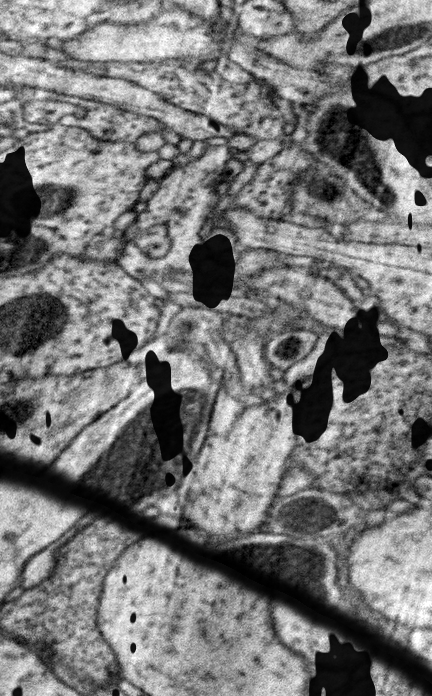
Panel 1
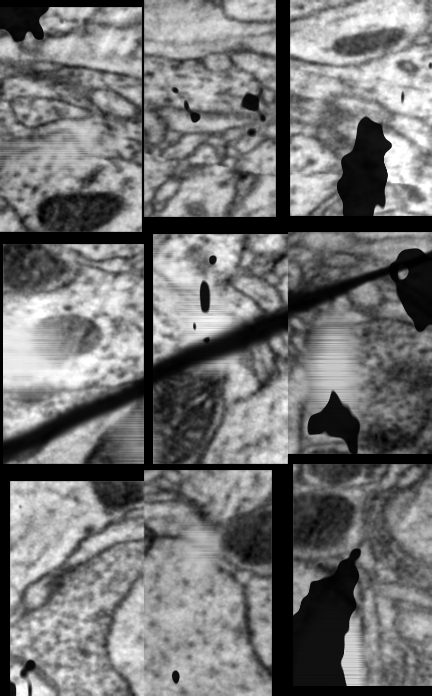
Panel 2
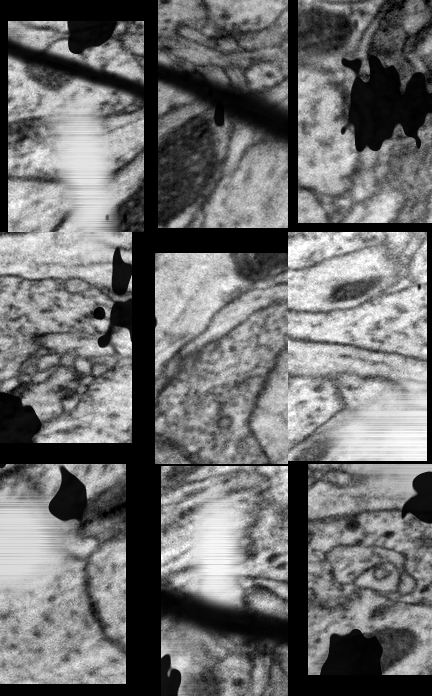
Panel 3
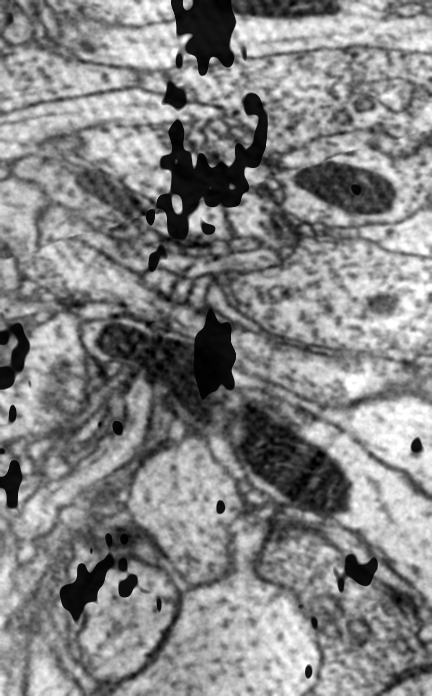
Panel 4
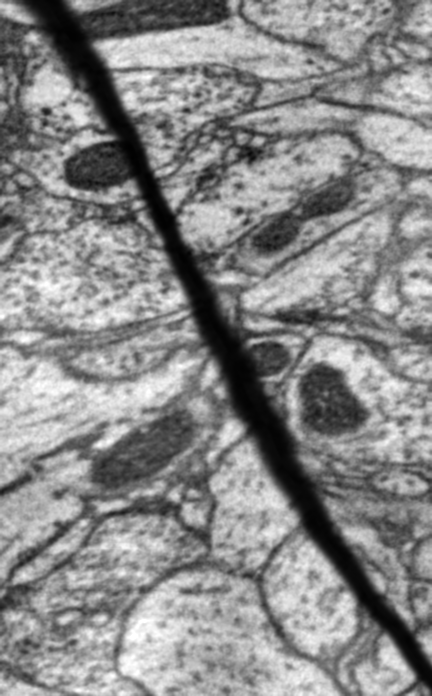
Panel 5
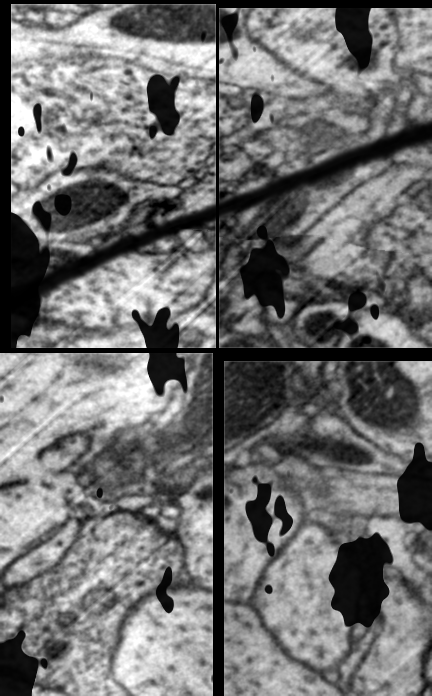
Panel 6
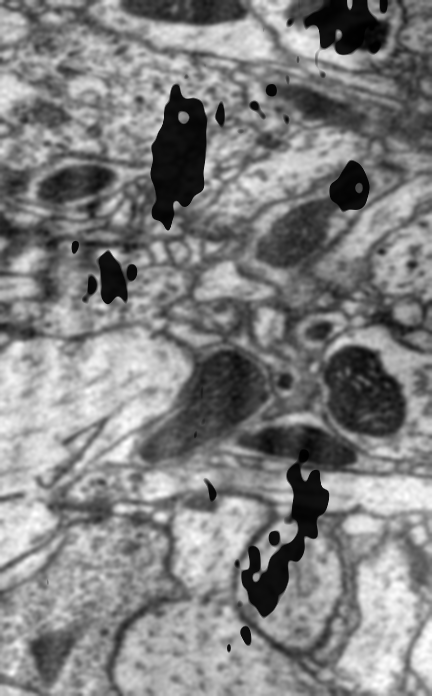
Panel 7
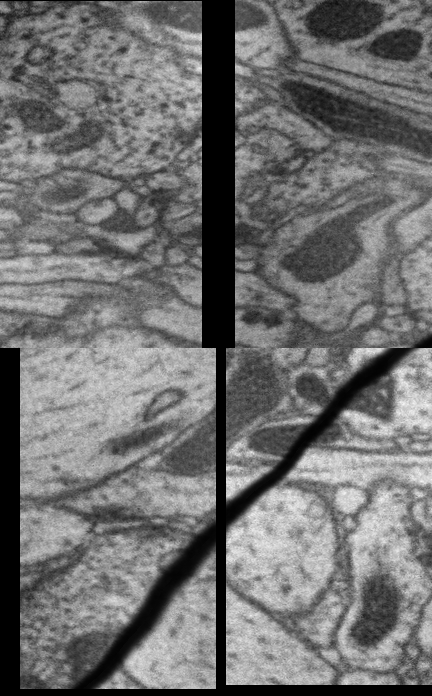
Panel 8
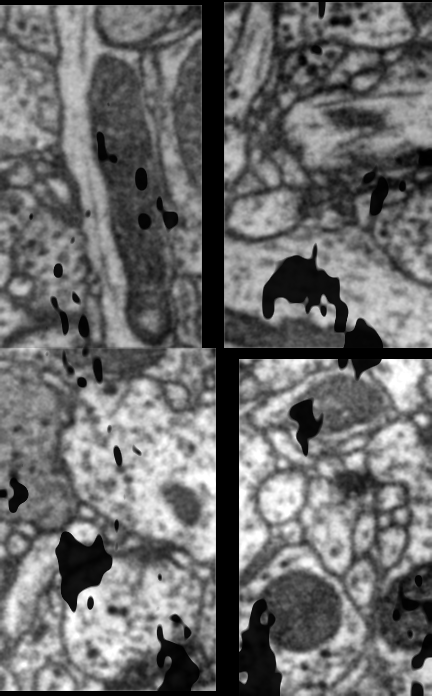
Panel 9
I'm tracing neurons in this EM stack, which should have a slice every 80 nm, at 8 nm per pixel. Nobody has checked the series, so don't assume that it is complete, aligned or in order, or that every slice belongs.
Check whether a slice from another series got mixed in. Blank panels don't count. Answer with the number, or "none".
9

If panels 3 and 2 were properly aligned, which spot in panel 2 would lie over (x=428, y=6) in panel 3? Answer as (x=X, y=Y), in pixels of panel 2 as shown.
(x=426, y=485)

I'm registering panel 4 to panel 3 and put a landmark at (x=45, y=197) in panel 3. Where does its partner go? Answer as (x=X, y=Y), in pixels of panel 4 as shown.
(x=385, y=423)

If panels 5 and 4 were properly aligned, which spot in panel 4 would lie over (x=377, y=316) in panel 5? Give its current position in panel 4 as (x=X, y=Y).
(x=16, y=305)

